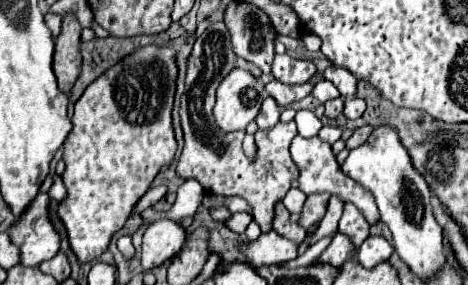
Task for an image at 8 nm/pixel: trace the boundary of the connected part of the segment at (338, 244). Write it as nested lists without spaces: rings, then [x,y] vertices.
[[[337,233],[331,241],[331,245],[323,251],[314,263],[326,263],[333,265],[333,267],[341,267],[345,259],[349,259],[351,255],[355,255],[355,247],[351,243],[349,237],[345,237],[343,233]]]

